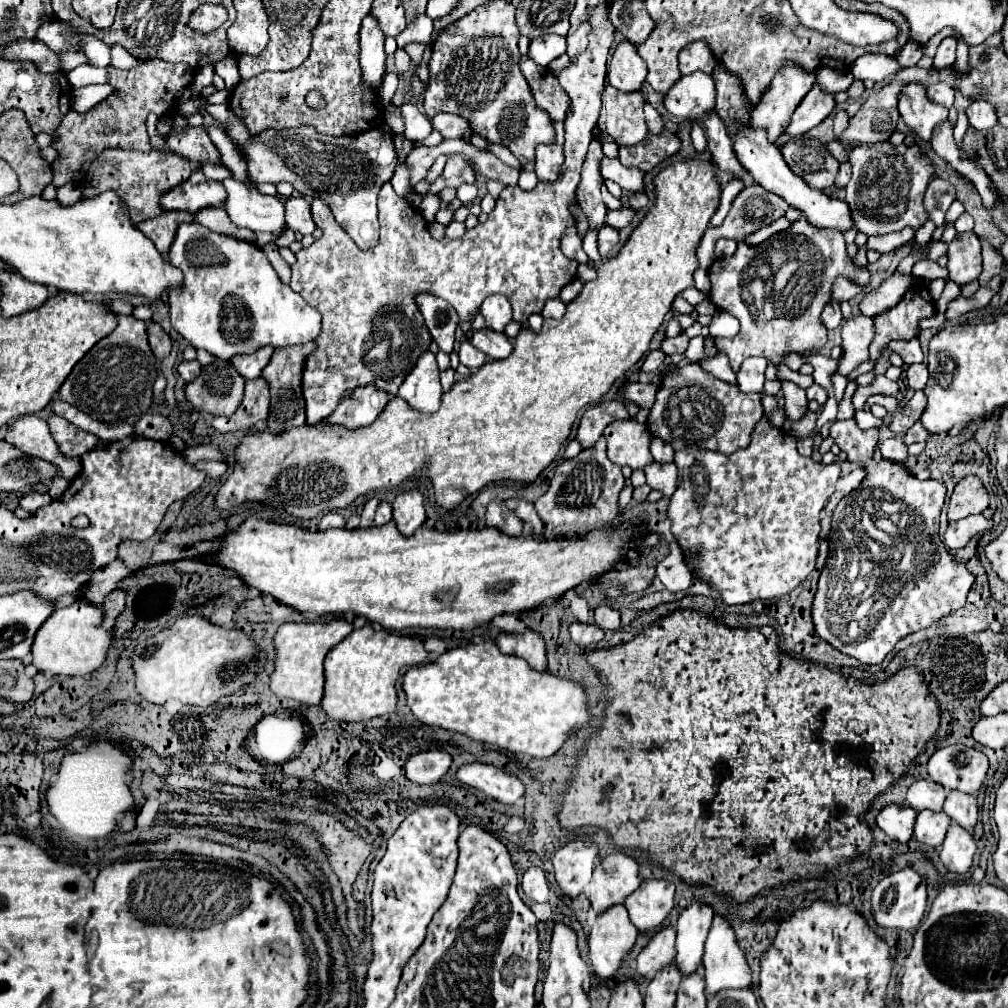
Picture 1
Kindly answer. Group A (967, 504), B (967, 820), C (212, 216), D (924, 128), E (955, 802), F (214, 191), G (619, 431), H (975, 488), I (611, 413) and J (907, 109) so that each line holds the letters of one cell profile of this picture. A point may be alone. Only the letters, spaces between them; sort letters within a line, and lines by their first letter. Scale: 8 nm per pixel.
A H
B E
C
D J
F
G
I

